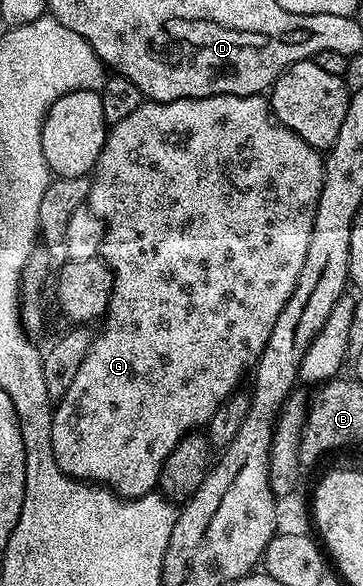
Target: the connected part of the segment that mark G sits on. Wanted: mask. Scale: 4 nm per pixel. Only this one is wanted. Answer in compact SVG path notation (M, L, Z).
M265 95L256 96L209 96L208 98L196 98L195 100L151 100L143 102L133 114L128 114L128 118L123 118L121 122L116 122L107 131L106 141L100 150L100 158L96 162L90 181L90 199L88 207L102 219L102 224L106 227L106 233L102 239L101 259L112 270L114 275L114 285L112 286L112 298L110 305L106 308L106 314L101 321L100 331L95 335L94 345L88 350L84 362L80 362L80 370L76 370L76 379L72 381L72 386L68 386L68 394L64 394L62 400L57 401L54 410L54 420L50 423L50 441L56 462L64 474L74 477L75 480L84 480L95 484L103 485L123 498L133 498L144 496L148 492L153 492L158 488L158 475L172 450L178 443L189 436L191 432L201 429L220 410L220 406L228 399L233 392L239 391L242 375L247 375L248 369L257 364L258 356L264 350L269 336L272 334L272 326L276 326L276 318L280 318L280 310L292 298L292 290L296 290L296 278L300 278L300 269L304 267L304 254L308 254L308 242L312 239L312 222L316 222L316 202L320 202L320 190L322 189L322 166L324 156L319 149L308 146L304 138L292 134L284 125L279 124L274 119L270 111L270 102Z

